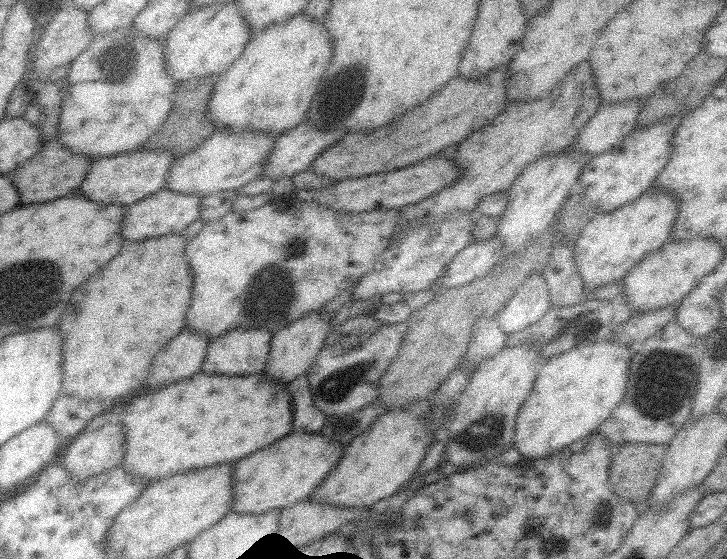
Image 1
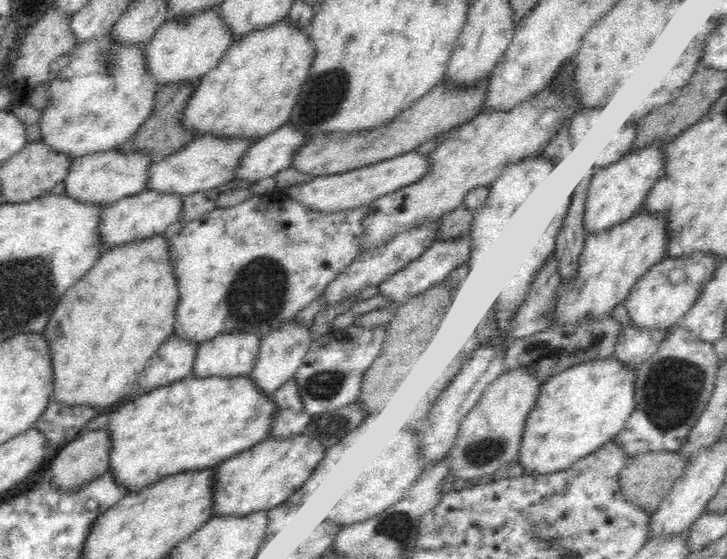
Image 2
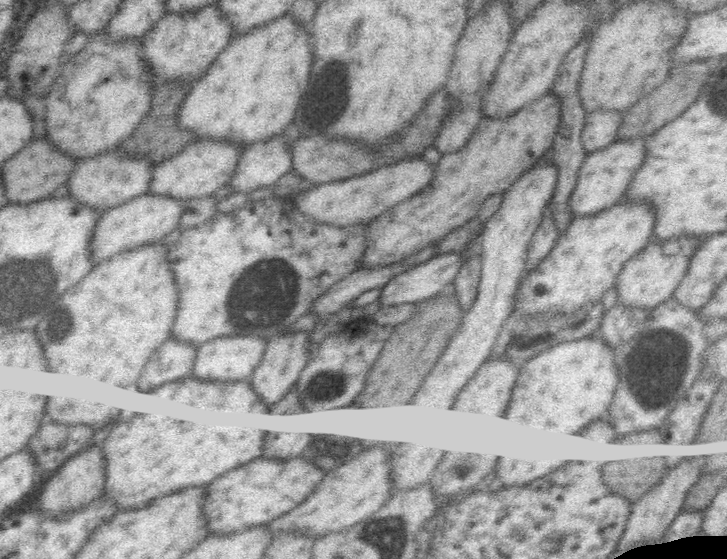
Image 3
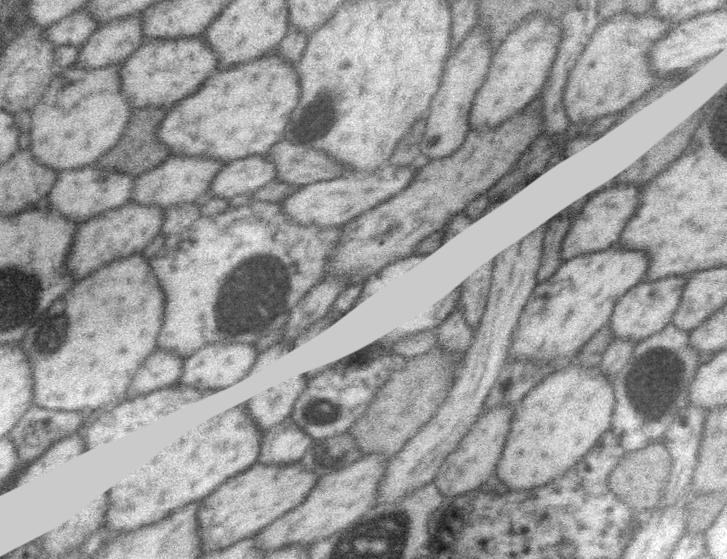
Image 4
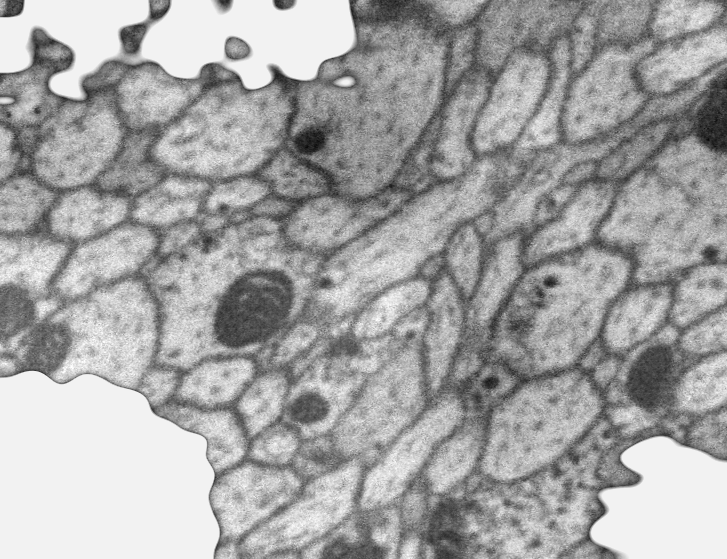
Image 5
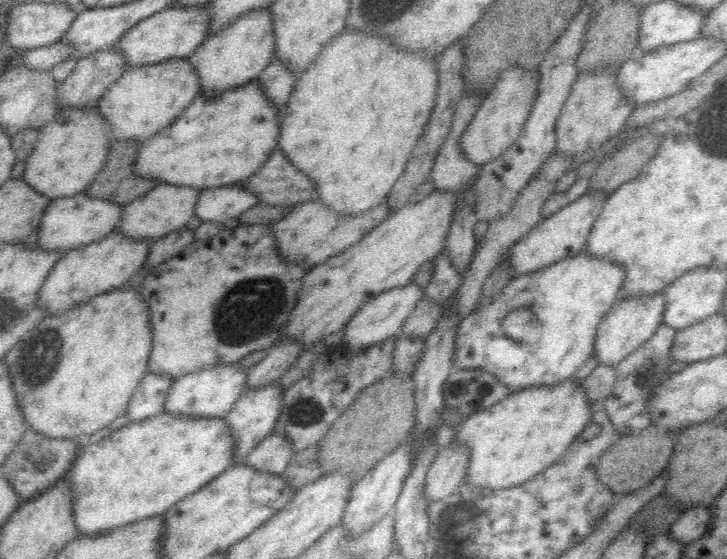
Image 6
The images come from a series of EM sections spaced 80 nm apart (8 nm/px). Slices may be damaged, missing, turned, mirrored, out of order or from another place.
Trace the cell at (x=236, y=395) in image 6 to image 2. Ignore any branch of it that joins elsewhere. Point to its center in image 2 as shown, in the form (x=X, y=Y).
(x=230, y=353)

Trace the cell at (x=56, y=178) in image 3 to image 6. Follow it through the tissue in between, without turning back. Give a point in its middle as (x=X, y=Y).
(x=10, y=213)

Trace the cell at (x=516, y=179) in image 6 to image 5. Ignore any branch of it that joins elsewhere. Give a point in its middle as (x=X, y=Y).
(x=542, y=132)

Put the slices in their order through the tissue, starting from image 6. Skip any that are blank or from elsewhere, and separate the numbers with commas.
6, 5, 4, 3, 2, 1

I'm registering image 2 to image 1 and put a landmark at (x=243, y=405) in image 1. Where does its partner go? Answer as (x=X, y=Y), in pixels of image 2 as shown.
(x=237, y=400)

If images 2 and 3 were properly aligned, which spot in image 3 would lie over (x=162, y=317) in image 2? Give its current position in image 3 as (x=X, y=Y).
(x=168, y=311)

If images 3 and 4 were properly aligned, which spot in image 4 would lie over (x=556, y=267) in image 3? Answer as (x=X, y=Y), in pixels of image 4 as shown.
(x=560, y=293)

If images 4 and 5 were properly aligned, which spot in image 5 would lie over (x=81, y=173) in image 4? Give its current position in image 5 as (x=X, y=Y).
(x=89, y=186)

